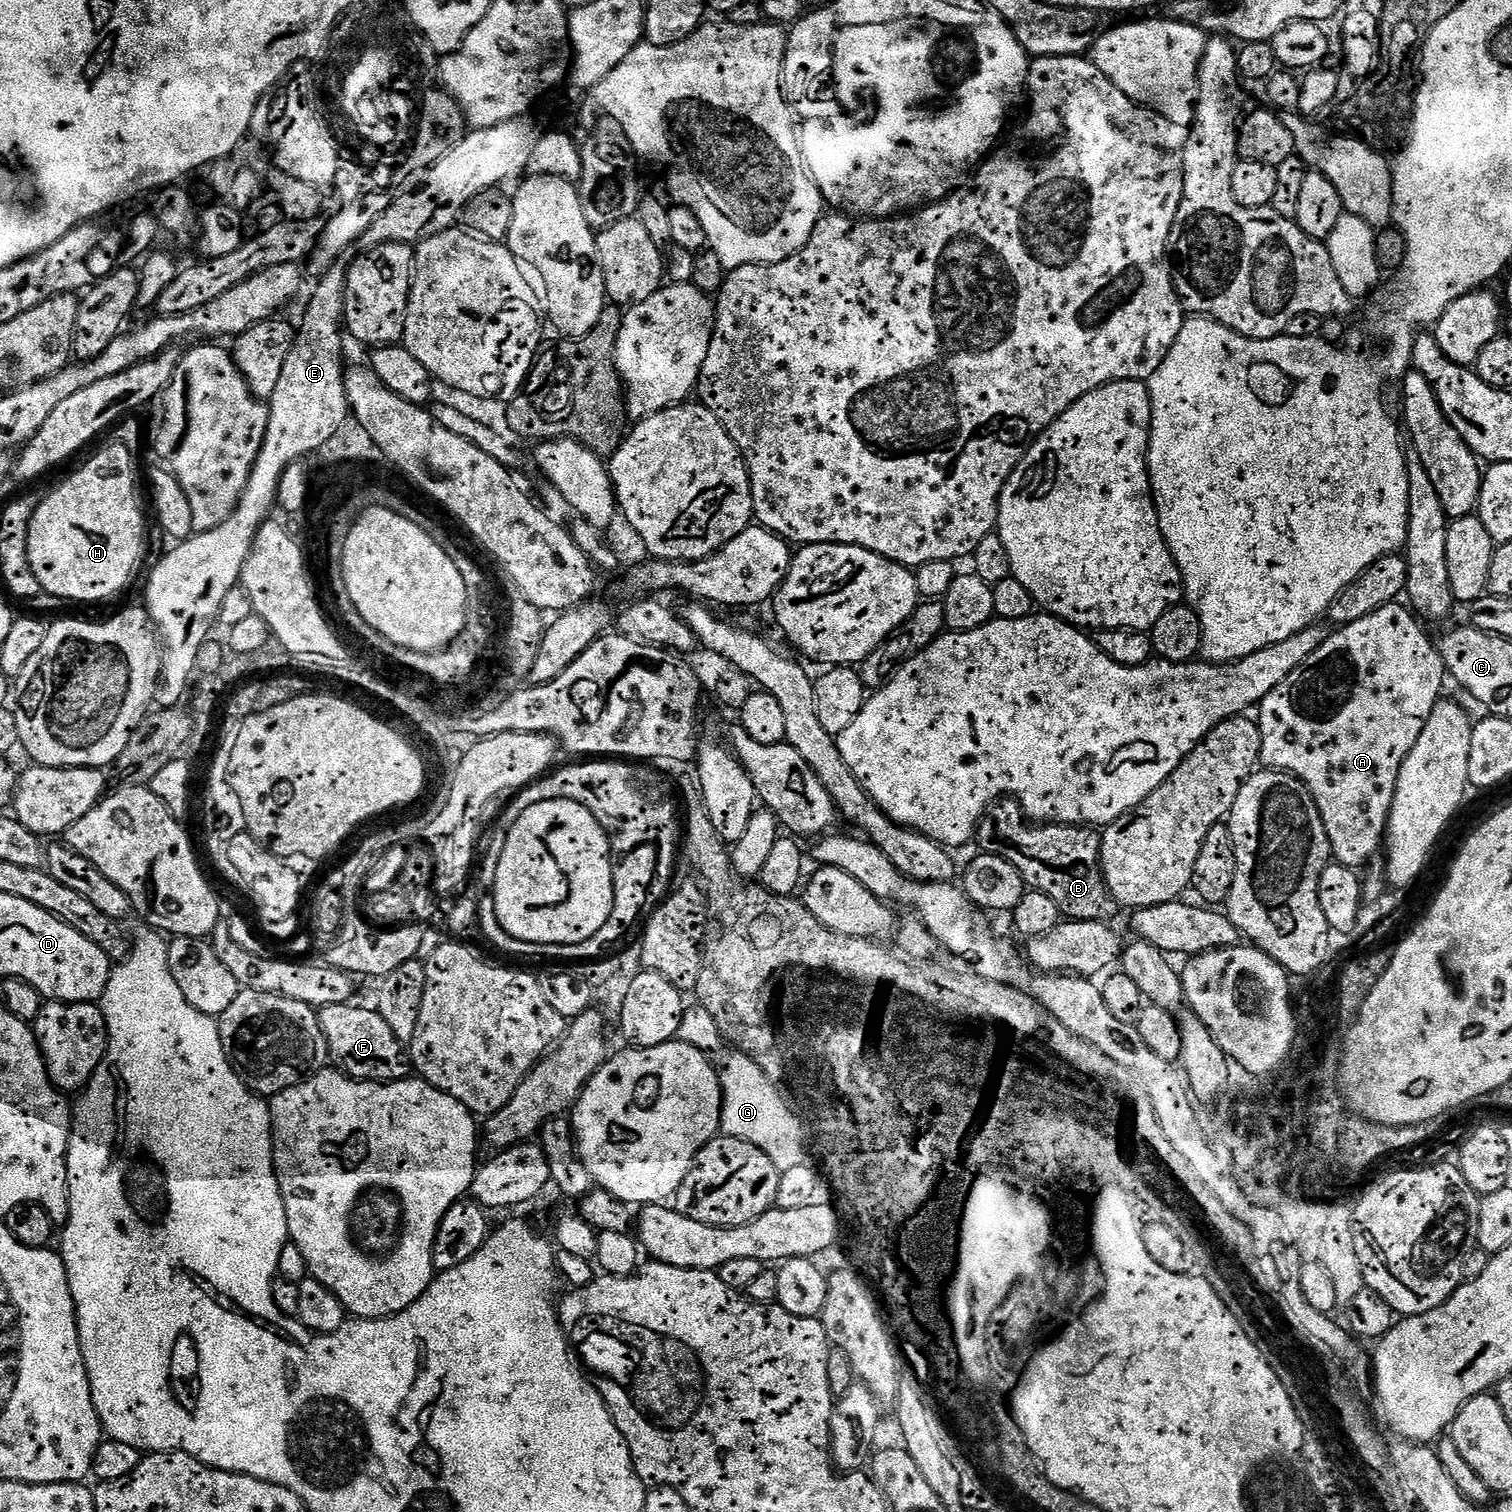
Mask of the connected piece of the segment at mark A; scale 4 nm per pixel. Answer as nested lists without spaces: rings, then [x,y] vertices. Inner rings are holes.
[[[1397,602],[1366,614],[1366,618],[1358,618],[1358,622],[1350,622],[1337,627],[1336,632],[1333,631],[1328,635],[1326,642],[1322,642],[1322,646],[1318,646],[1318,650],[1314,650],[1312,657],[1302,667],[1294,670],[1290,674],[1290,678],[1286,678],[1286,682],[1274,686],[1274,690],[1270,690],[1270,694],[1266,694],[1266,698],[1261,700],[1258,705],[1258,713],[1260,712],[1258,723],[1262,738],[1261,761],[1269,769],[1289,772],[1303,782],[1305,789],[1314,798],[1314,802],[1318,806],[1318,814],[1326,826],[1326,834],[1330,838],[1332,847],[1332,860],[1338,864],[1345,864],[1348,868],[1363,869],[1363,864],[1375,854],[1377,849],[1381,849],[1382,841],[1385,839],[1385,828],[1388,824],[1388,812],[1391,810],[1395,794],[1395,783],[1398,782],[1399,767],[1402,766],[1403,760],[1410,754],[1411,748],[1418,741],[1418,736],[1422,734],[1423,727],[1426,726],[1434,706],[1442,698],[1443,692],[1440,691],[1444,688],[1444,680],[1446,681],[1444,660],[1441,658],[1440,649],[1434,640],[1424,633],[1423,626],[1425,627],[1403,603]]]

